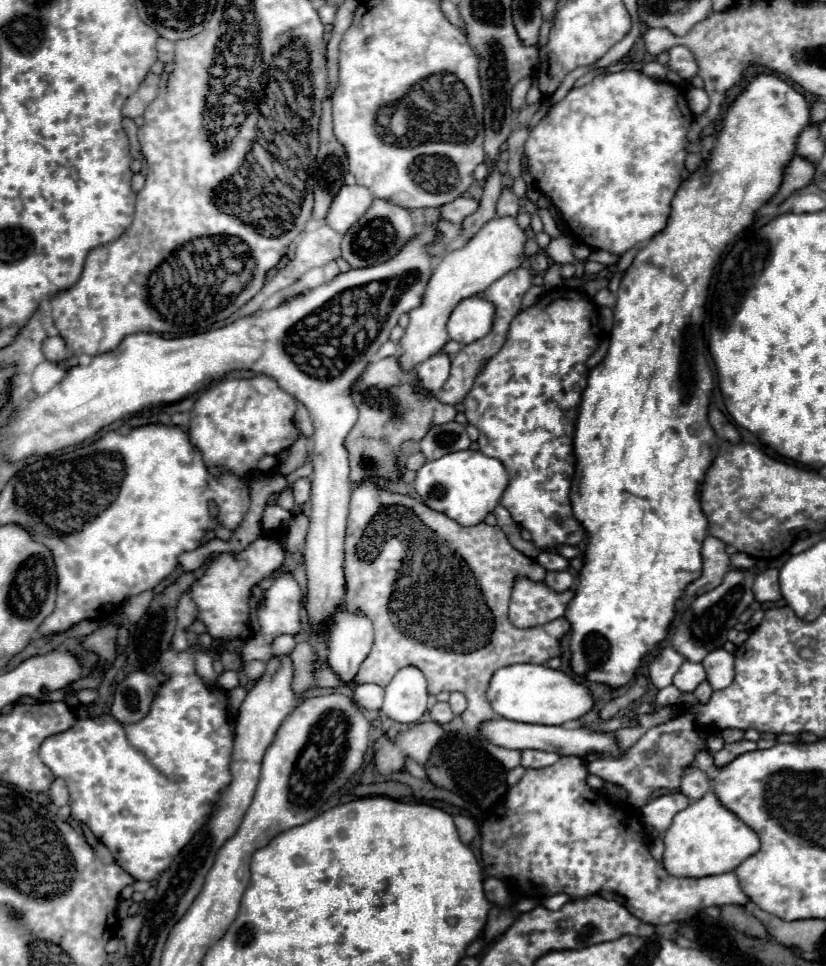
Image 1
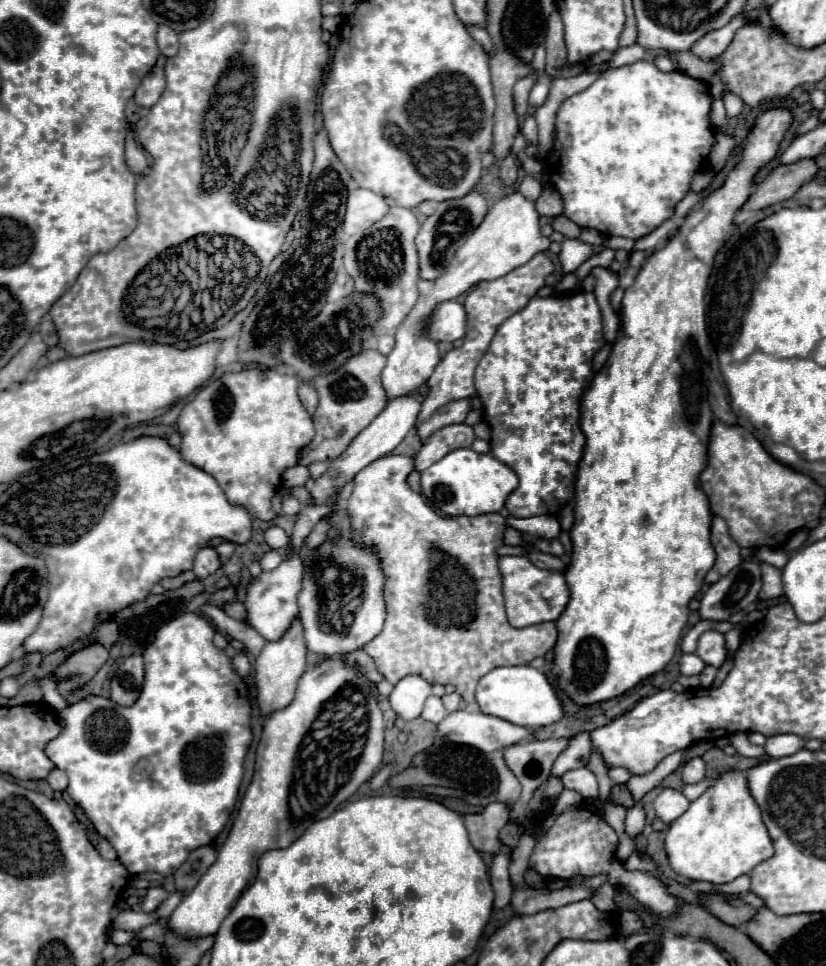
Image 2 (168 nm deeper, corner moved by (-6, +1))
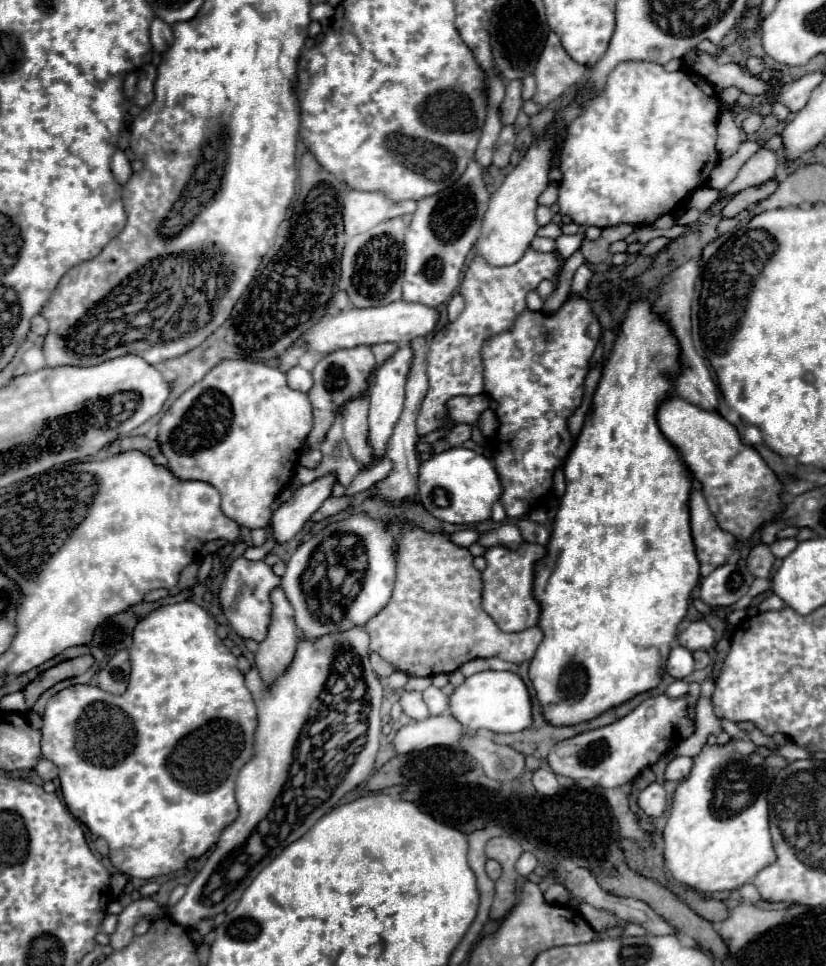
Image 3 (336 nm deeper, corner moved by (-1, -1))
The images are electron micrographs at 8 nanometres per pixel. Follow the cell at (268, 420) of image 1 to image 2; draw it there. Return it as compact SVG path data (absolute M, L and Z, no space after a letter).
M244 369L240 373L228 373L206 383L178 417L178 431L182 433L182 457L210 473L224 489L230 503L246 507L256 519L270 521L274 517L270 499L282 485L282 471L298 463L300 449L314 437L312 417L298 399L298 385L300 381L296 377L278 373L274 369Z

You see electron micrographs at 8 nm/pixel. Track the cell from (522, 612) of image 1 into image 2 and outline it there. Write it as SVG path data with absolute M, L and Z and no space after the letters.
M502 557L500 571L506 613L512 627L528 627L544 621L556 621L564 613L570 601L570 589L562 573L538 569L528 561L528 557Z

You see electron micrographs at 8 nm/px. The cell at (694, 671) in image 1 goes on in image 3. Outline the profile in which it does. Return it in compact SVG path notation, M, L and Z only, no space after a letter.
M677 645L671 649L669 661L667 661L667 673L675 679L685 679L693 673L693 655L689 649Z

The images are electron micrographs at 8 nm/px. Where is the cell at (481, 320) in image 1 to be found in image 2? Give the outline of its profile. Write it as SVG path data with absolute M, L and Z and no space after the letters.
M444 301L436 307L430 325L428 335L436 341L456 341L464 339L468 333L468 313L466 307L458 301Z

